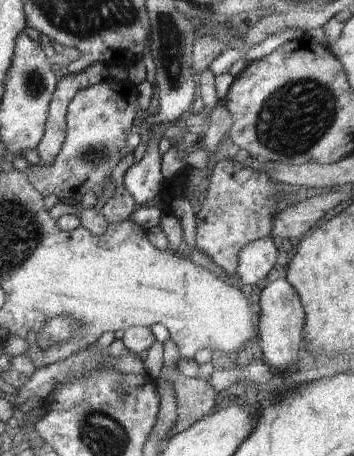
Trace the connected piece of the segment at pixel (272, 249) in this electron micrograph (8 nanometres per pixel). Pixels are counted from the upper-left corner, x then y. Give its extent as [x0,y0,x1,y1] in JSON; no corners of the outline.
[235,236,278,285]

